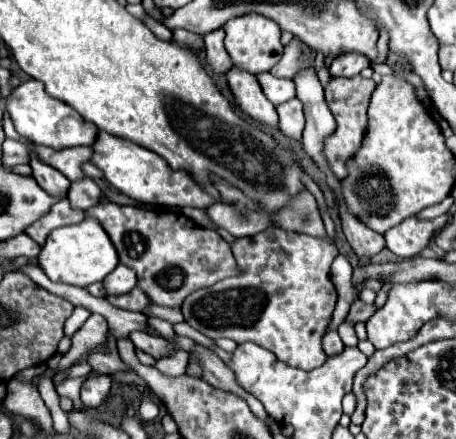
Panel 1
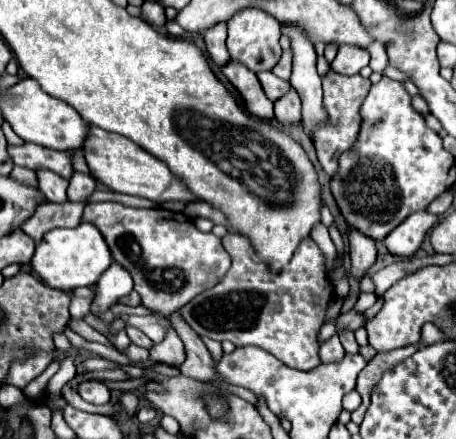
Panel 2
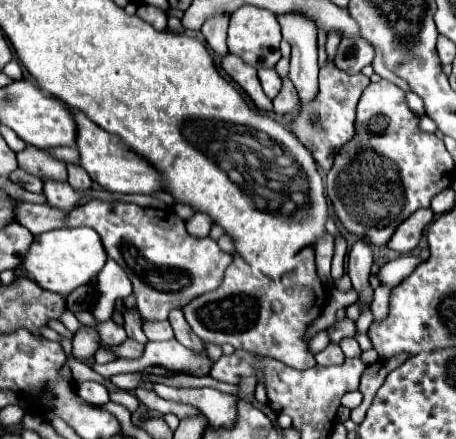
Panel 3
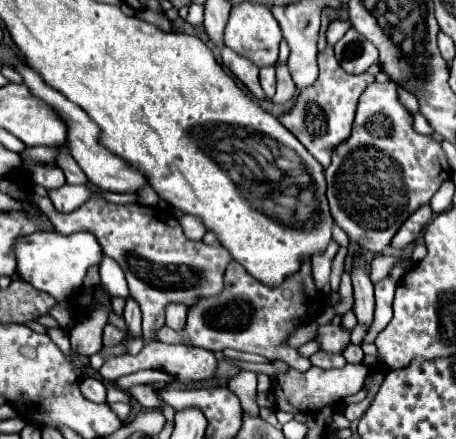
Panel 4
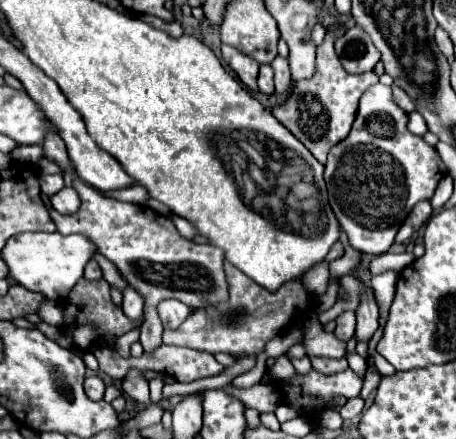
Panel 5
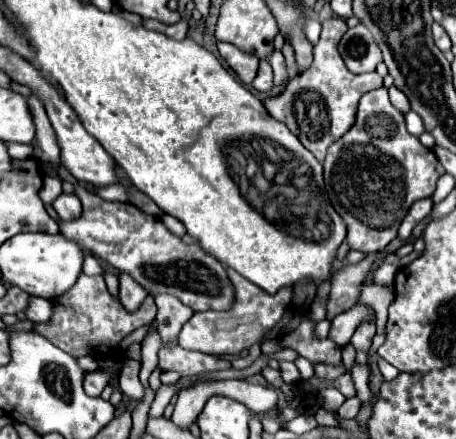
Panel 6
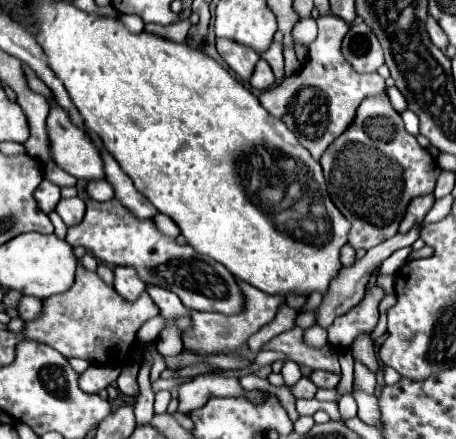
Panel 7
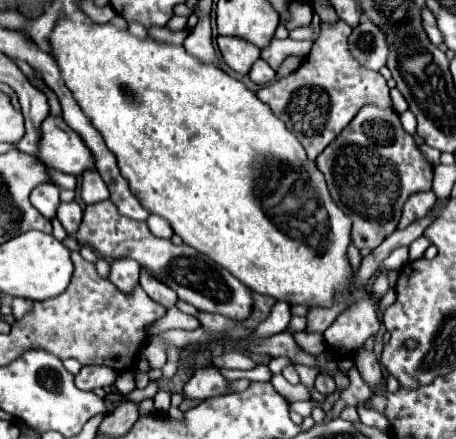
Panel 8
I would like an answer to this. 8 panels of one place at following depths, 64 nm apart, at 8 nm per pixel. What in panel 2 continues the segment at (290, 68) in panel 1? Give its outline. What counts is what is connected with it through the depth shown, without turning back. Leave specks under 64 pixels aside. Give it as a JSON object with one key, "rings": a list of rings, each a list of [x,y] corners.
{"rings":[[[286,50],[280,58],[280,62],[272,68],[272,72],[278,76],[278,78],[284,78],[288,80],[290,78],[290,72],[292,72],[292,50]]]}

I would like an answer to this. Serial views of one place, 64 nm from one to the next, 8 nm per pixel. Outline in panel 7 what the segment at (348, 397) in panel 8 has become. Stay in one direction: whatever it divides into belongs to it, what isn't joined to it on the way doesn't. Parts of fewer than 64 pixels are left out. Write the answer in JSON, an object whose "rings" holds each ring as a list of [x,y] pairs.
{"rings":[[[356,360],[356,366],[354,366],[354,390],[360,388],[360,390],[372,394],[374,386],[376,386],[376,376],[360,360]]]}

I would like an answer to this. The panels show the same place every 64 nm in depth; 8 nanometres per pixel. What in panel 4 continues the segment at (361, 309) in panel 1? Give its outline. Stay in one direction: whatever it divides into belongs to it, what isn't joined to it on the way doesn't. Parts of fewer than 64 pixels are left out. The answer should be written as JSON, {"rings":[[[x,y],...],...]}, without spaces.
{"rings":[[[326,324],[326,326],[320,326],[316,340],[320,340],[320,346],[324,352],[342,352],[350,342],[350,330],[346,330],[340,324],[338,326]]]}

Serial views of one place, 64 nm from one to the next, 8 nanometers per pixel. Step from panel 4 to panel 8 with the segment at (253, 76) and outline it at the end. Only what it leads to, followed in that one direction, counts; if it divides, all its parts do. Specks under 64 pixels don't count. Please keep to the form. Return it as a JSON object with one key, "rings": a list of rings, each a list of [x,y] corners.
{"rings":[[[218,36],[216,38],[220,54],[224,58],[224,62],[238,74],[248,74],[252,64],[260,58],[260,50],[240,38],[232,38],[232,36]]]}

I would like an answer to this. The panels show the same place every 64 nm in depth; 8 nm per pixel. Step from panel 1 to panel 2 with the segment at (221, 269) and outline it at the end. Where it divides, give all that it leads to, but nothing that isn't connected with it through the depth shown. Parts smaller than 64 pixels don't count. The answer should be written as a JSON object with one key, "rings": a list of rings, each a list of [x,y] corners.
{"rings":[[[92,202],[84,206],[82,222],[92,222],[100,228],[100,232],[108,240],[108,246],[112,248],[114,260],[132,274],[134,290],[138,290],[138,294],[142,296],[142,304],[156,312],[164,312],[164,314],[178,312],[198,292],[216,286],[222,280],[222,276],[230,270],[230,254],[224,250],[222,240],[212,232],[208,234],[198,232],[192,218],[184,216],[182,212],[172,212],[166,208],[140,210],[118,202]]]}

